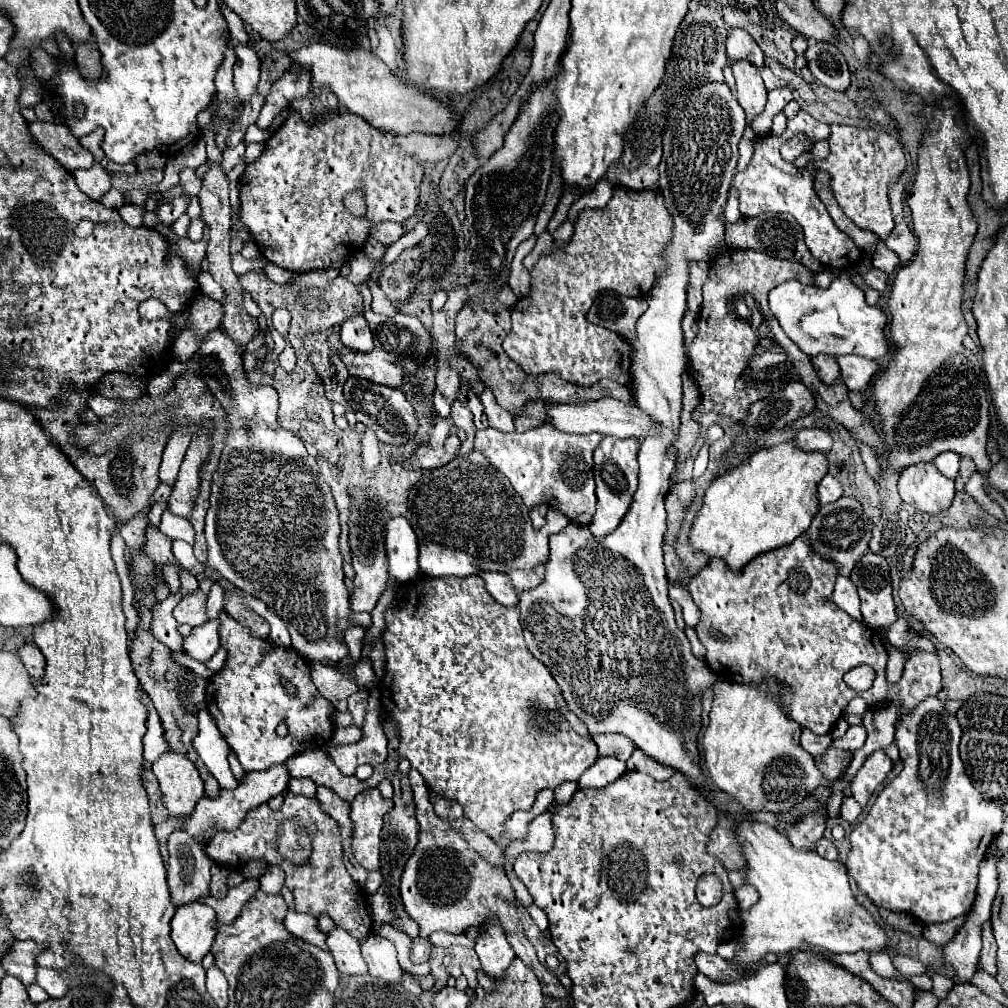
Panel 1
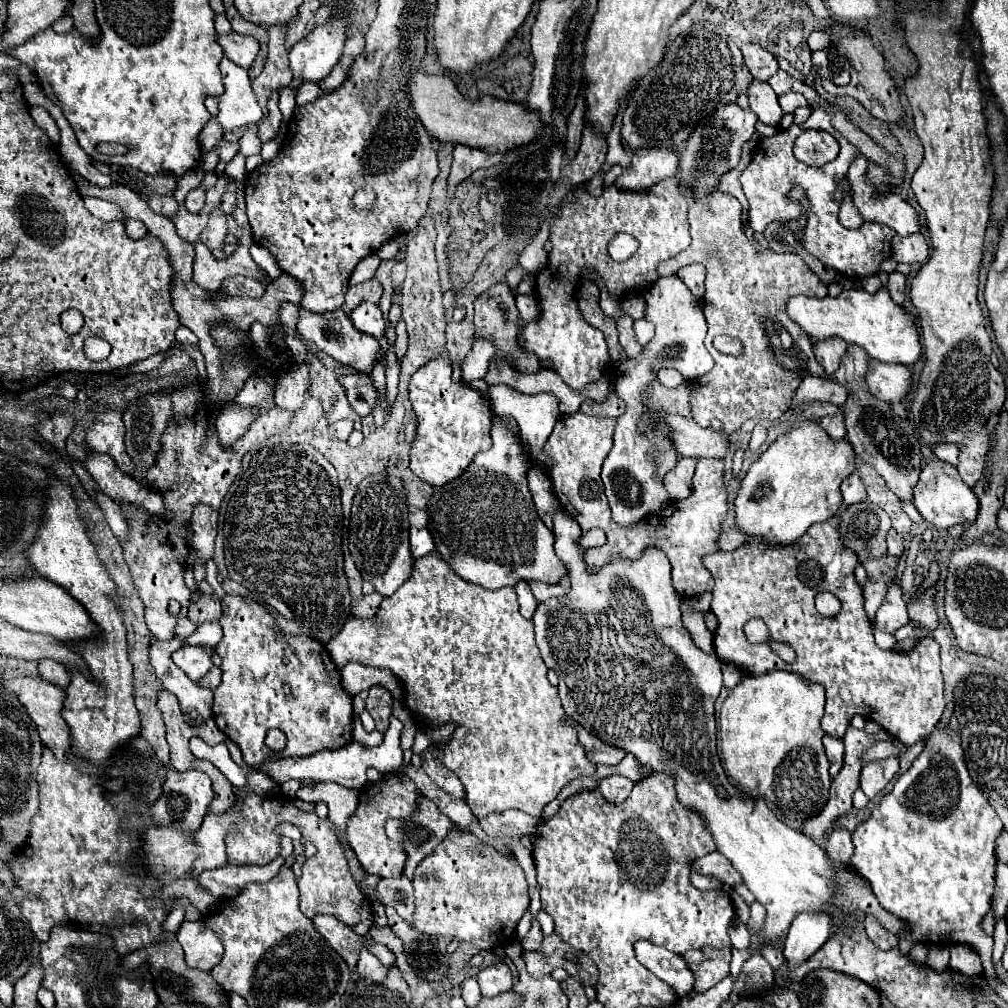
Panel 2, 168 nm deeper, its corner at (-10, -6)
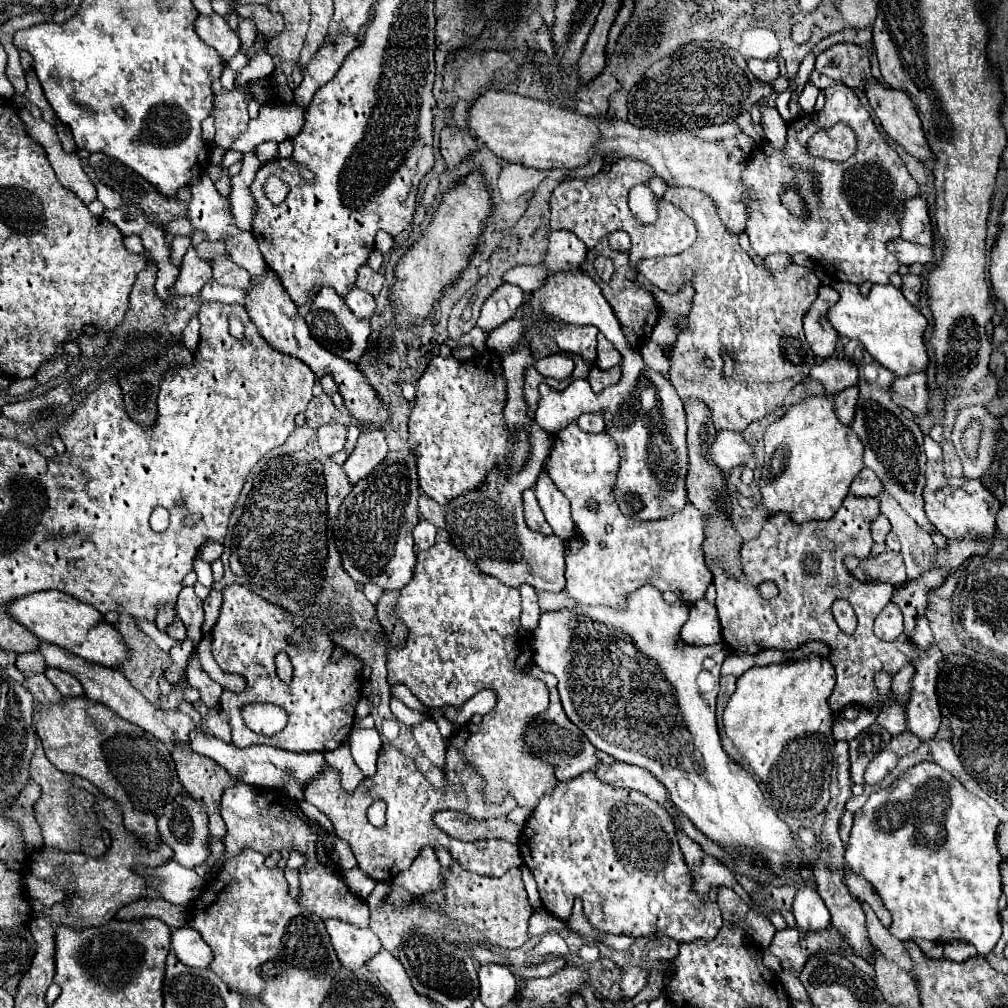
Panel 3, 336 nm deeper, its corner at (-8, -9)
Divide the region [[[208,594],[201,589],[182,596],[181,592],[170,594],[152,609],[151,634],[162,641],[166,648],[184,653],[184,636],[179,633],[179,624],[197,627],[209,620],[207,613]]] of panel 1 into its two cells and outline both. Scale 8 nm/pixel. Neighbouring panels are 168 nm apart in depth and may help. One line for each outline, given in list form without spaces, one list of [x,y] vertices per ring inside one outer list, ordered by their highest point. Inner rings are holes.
[[[201,589],[193,590],[190,594],[182,596],[181,601],[175,606],[173,617],[180,624],[197,627],[209,620],[207,613],[208,594]]]
[[[172,593],[165,600],[161,600],[152,609],[152,622],[149,625],[151,634],[162,641],[166,648],[184,653],[184,636],[179,633],[178,621],[173,617],[173,611],[177,603],[181,601],[182,593]]]

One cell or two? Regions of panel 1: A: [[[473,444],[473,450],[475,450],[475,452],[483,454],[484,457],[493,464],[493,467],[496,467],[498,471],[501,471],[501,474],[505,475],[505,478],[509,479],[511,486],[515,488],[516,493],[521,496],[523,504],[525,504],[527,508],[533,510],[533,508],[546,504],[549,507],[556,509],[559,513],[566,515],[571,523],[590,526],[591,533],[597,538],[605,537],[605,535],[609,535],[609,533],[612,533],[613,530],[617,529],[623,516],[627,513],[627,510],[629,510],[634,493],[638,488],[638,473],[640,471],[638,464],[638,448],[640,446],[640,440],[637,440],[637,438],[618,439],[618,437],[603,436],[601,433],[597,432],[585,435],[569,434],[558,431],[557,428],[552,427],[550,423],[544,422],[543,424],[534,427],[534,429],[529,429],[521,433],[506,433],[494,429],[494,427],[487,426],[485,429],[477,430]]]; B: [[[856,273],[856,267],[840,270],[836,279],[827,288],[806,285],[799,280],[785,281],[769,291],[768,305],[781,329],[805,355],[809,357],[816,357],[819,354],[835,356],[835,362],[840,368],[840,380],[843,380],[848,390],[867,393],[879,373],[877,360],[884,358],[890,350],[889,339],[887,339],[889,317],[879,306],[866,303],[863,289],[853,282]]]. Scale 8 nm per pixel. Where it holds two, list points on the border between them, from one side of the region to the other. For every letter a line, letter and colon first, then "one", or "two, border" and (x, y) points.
A: two, border (603, 436), (592, 454), (595, 509), (589, 523), (590, 525)
B: two, border (835, 356), (851, 353), (876, 361)

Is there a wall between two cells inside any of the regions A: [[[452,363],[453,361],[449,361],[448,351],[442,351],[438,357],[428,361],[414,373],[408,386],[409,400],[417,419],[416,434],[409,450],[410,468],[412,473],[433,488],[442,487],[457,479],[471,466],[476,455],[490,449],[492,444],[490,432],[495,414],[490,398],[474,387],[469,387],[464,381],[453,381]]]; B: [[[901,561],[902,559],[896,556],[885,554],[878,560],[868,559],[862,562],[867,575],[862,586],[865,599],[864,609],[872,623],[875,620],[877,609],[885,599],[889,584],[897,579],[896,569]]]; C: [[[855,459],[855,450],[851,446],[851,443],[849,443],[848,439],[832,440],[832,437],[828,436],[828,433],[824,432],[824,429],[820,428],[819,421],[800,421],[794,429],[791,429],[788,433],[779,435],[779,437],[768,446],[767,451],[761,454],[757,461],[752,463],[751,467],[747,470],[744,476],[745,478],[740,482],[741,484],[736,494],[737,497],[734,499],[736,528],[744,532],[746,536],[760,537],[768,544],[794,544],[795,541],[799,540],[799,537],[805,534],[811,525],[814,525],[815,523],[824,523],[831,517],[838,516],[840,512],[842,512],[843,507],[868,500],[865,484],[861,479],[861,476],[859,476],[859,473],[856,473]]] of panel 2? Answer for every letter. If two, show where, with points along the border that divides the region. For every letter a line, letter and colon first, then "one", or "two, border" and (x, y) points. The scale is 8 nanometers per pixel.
A: one
B: one
C: two, border (855, 472), (850, 474), (839, 486), (843, 506)

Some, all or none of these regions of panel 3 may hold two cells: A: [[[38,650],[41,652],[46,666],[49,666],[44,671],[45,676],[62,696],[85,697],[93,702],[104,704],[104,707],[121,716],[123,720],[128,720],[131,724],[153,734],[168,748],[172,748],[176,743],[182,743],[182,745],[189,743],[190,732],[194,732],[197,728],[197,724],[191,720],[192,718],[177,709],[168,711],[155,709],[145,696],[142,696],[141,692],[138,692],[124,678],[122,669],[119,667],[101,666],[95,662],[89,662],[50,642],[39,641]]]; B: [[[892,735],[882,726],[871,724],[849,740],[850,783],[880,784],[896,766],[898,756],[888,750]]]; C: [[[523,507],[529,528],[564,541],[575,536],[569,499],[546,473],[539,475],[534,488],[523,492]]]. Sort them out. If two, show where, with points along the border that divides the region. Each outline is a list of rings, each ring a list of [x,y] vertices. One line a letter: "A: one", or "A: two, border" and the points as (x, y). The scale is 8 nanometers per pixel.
A: two, border (48, 668), (55, 667), (70, 673), (80, 683), (82, 696)
B: two, border (887, 749), (885, 748), (881, 751), (866, 766), (863, 772), (864, 783)
C: two, border (534, 488), (536, 499), (551, 529), (552, 535)

